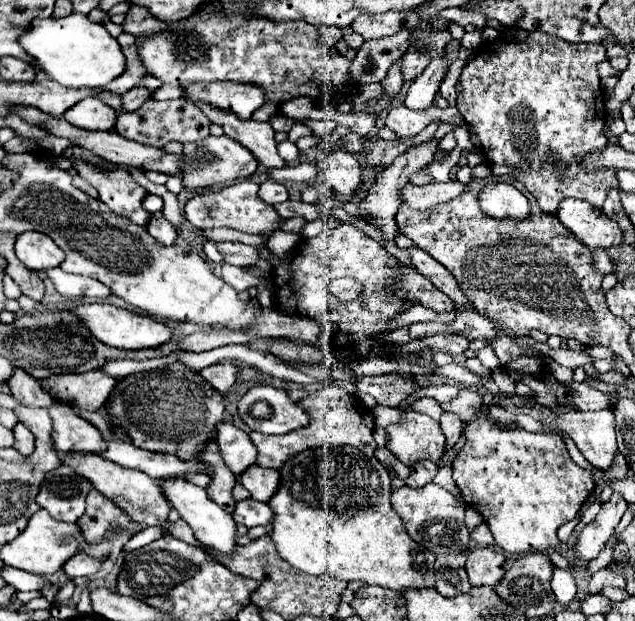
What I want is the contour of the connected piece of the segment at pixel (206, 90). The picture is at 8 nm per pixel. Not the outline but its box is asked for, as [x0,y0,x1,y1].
[184,84,264,118]

